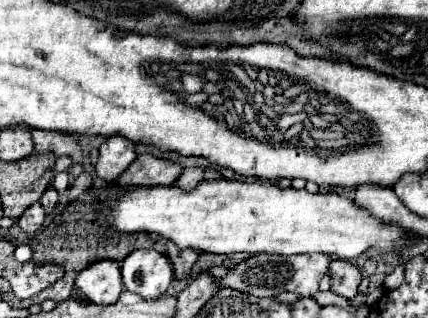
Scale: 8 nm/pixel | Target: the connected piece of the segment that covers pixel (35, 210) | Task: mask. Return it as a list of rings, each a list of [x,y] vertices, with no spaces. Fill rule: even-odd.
[[[34,202],[18,220],[18,226],[22,228],[22,232],[26,234],[36,234],[46,222],[46,212],[42,208],[40,202]]]

